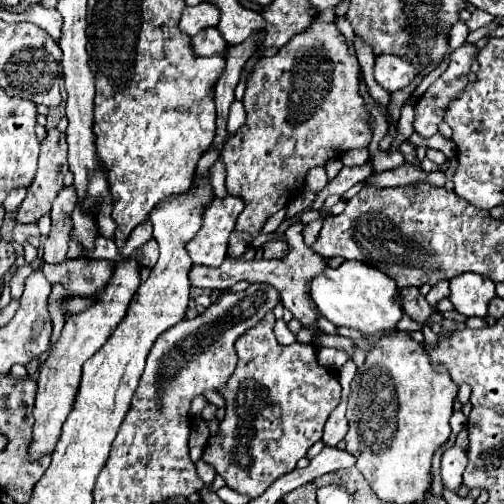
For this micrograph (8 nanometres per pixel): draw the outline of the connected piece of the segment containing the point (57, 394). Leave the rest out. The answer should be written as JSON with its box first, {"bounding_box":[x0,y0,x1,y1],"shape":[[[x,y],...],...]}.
{"bounding_box":[28,258,140,460],"shape":[[[136,258],[116,262],[114,282],[110,282],[110,286],[106,286],[106,292],[96,296],[96,304],[66,320],[62,336],[54,344],[54,350],[50,352],[48,360],[42,364],[40,374],[38,374],[38,394],[36,394],[36,404],[34,404],[34,426],[32,426],[32,442],[28,448],[28,460],[40,460],[46,454],[48,456],[54,454],[62,424],[66,422],[66,418],[74,406],[78,388],[80,388],[82,364],[110,338],[114,328],[126,316],[128,304],[130,304],[136,288],[140,286],[138,272],[140,272],[140,262]]]}

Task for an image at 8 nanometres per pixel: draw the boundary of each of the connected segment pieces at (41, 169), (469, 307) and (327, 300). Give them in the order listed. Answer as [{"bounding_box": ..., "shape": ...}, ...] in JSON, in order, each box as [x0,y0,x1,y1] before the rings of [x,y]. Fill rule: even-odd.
[{"bounding_box":[16,128,68,224],"shape":[[[58,128],[48,130],[46,138],[40,146],[40,160],[38,160],[38,174],[28,188],[28,196],[18,208],[16,220],[22,224],[38,222],[40,216],[50,212],[52,200],[64,188],[62,180],[68,172],[68,144],[64,132]]]},{"bounding_box":[450,272,496,316],"shape":[[[464,272],[450,280],[450,302],[464,316],[486,316],[490,300],[496,296],[496,284],[482,274]]]},{"bounding_box":[312,260,404,334],"shape":[[[346,260],[340,268],[330,268],[320,278],[312,280],[312,298],[324,318],[334,322],[336,326],[348,326],[360,330],[362,334],[388,334],[394,330],[404,310],[398,302],[398,286],[392,278],[388,278],[382,270],[368,266],[360,260]]]}]

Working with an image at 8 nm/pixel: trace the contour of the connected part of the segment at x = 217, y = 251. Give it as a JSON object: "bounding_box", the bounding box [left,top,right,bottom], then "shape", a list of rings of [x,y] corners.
{"bounding_box":[186,196,242,268],"shape":[[[226,196],[224,200],[212,200],[212,204],[202,214],[200,232],[190,242],[186,242],[186,250],[194,264],[216,268],[224,262],[230,232],[234,230],[238,214],[242,210],[242,198]]]}

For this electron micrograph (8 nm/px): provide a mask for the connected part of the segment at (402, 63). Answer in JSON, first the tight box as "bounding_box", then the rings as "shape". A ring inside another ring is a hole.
{"bounding_box":[374,54,418,92],"shape":[[[386,54],[376,56],[374,78],[388,92],[398,92],[406,88],[416,78],[416,74],[418,70],[414,64],[410,64],[410,60],[398,56],[386,56]]]}

